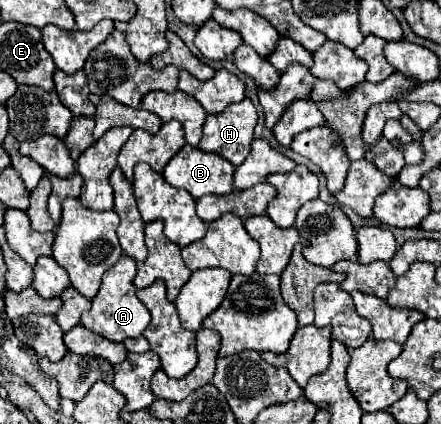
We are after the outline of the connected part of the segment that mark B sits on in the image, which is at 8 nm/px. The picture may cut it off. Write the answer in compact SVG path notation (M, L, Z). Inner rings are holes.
M184 145L164 169L164 179L178 189L186 189L194 199L204 195L228 195L232 191L234 165L226 159Z

